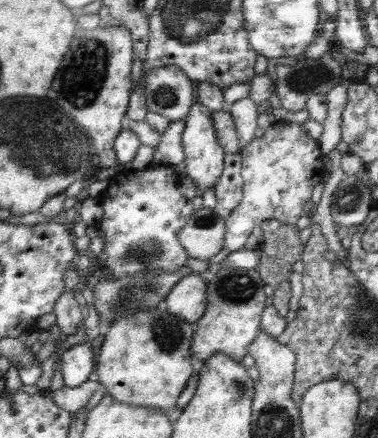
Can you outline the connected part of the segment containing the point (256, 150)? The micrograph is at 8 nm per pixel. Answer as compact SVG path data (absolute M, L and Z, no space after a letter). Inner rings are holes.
M284 120L276 121L270 128L268 128L261 138L256 138L255 140L251 140L243 150L240 150L241 154L241 179L243 179L243 198L242 202L231 211L229 217L227 217L225 223L225 240L223 241L223 248L225 250L229 250L229 252L235 252L236 250L245 248L245 244L251 231L254 227L262 226L263 221L269 220L277 220L287 224L296 224L299 217L304 216L304 206L305 203L308 202L311 198L311 194L313 194L313 188L317 186L325 176L325 162L323 161L324 154L321 154L318 140L309 137L299 124L295 124L293 122L285 122Z

